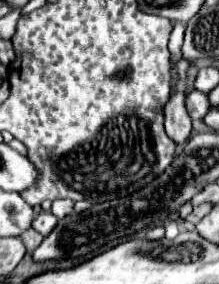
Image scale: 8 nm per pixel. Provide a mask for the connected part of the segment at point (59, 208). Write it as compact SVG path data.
M54 200L54 202L52 202L52 214L54 214L56 218L64 218L64 216L68 216L68 214L72 212L72 206L74 206L74 202Z

